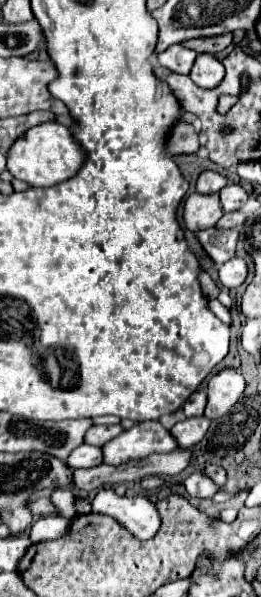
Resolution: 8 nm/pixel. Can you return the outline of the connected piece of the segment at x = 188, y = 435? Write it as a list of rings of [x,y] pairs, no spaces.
[[[190,417],[190,419],[176,423],[170,429],[170,433],[178,441],[180,449],[192,449],[194,445],[198,445],[202,441],[202,437],[208,431],[208,425],[210,425],[210,419],[206,419],[206,417]]]

